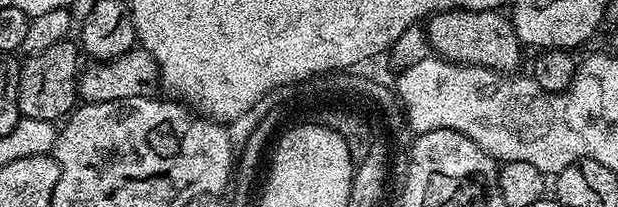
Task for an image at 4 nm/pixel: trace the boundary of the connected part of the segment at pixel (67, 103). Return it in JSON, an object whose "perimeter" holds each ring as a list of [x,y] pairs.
{"perimeter":[[[66,39],[47,51],[26,56],[19,75],[19,111],[31,121],[60,122],[68,118],[79,101],[79,70],[83,61],[77,58],[79,49]]]}

